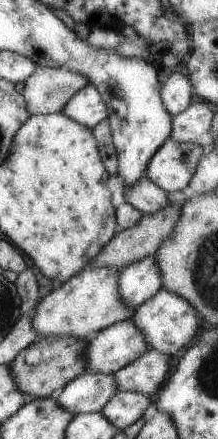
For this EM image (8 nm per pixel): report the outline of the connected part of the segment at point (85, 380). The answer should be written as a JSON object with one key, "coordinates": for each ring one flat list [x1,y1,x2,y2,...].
{"coordinates":[[89,370,74,378,54,396,63,410,78,415,100,412,117,391,115,374]]}

